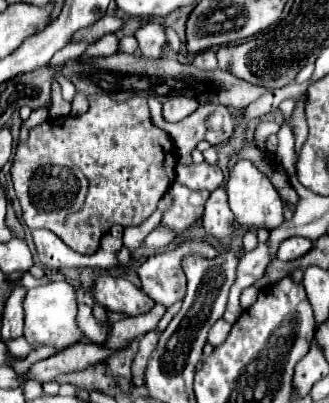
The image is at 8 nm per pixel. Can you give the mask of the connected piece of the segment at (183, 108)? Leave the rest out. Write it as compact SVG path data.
M177 95L171 101L167 101L163 105L163 117L167 121L181 121L187 115L191 115L201 103L197 103L197 99L189 99L185 95Z

